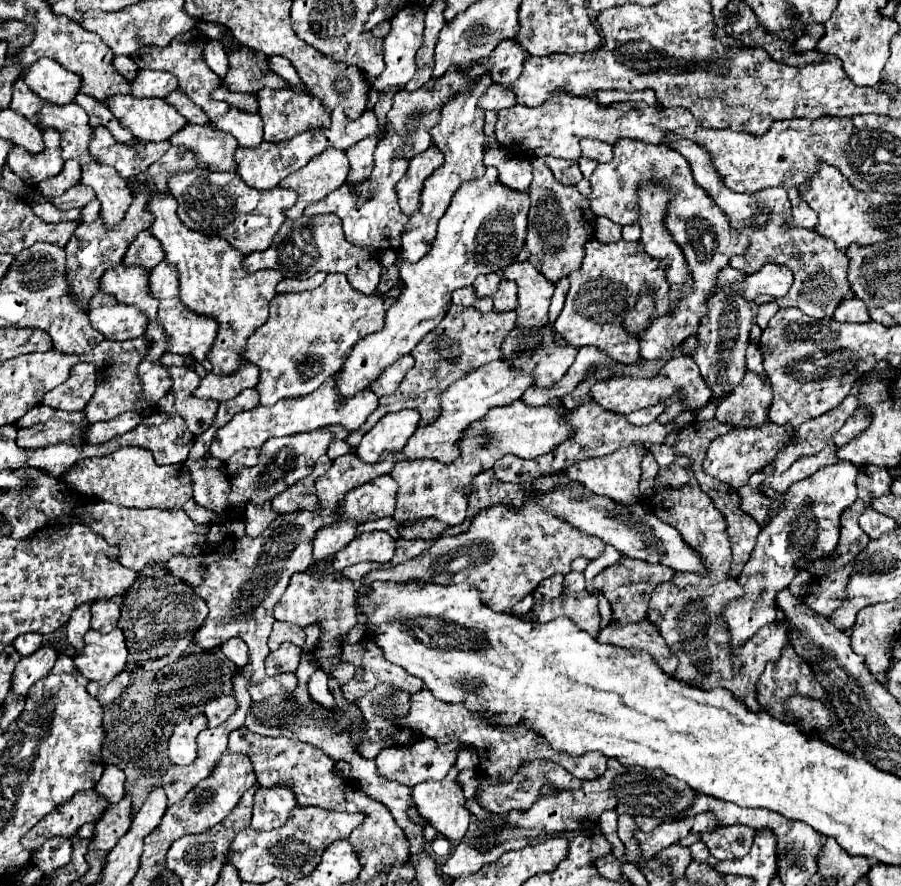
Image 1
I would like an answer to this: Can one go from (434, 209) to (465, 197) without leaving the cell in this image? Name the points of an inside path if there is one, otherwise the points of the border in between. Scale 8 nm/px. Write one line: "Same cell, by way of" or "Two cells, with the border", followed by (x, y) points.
Two cells, with the border (399, 260), (416, 263), (428, 254), (436, 239), (439, 221), (444, 216), (448, 206), (450, 206), (454, 194), (464, 182), (483, 178), (487, 167)

